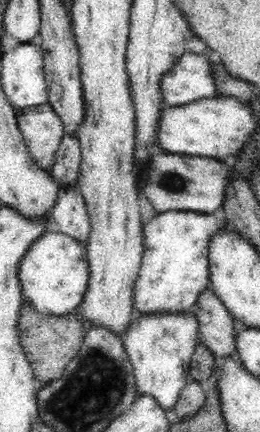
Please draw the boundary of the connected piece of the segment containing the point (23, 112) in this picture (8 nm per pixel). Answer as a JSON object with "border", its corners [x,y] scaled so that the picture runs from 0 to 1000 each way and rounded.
{"border":[[[185,236],[131,250],[62,252],[92,331],[146,387],[188,394],[246,317],[246,285]]]}

